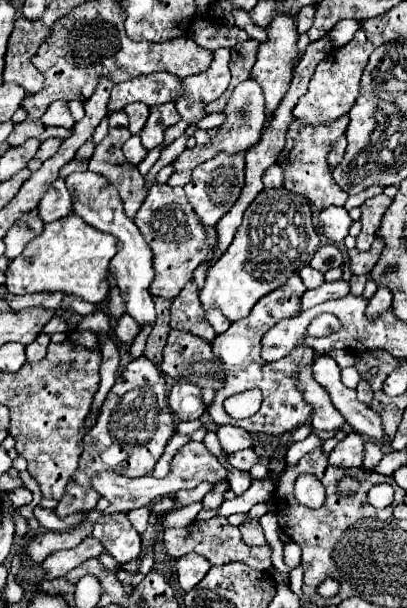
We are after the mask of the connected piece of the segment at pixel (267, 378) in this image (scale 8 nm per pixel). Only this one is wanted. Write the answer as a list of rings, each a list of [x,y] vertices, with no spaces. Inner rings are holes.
[[[292,275],[282,287],[278,287],[278,291],[272,291],[270,295],[266,295],[266,299],[258,301],[250,315],[244,319],[238,319],[234,323],[230,323],[228,331],[218,335],[212,341],[212,353],[216,355],[218,361],[224,363],[226,369],[226,377],[224,377],[224,387],[216,391],[216,399],[214,403],[208,407],[210,417],[214,423],[224,425],[224,423],[232,423],[238,427],[244,427],[250,433],[266,433],[266,435],[282,435],[286,431],[294,431],[300,425],[304,425],[310,419],[312,413],[312,405],[308,405],[304,401],[304,393],[298,389],[298,369],[308,367],[310,361],[314,359],[314,351],[310,351],[310,347],[296,347],[290,355],[286,355],[284,359],[276,361],[276,363],[266,363],[260,357],[260,339],[262,335],[274,327],[278,321],[282,321],[284,317],[292,317],[300,313],[300,297],[306,291],[306,287],[302,285],[302,279],[298,279],[298,275]],[[258,387],[262,391],[262,407],[258,413],[254,413],[248,419],[232,419],[222,403],[224,399],[228,399],[230,395],[236,393],[244,393]]]

